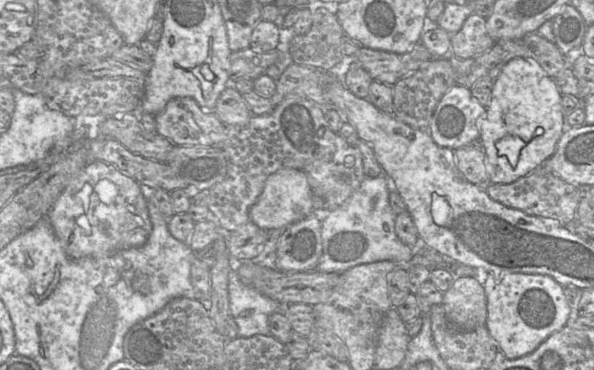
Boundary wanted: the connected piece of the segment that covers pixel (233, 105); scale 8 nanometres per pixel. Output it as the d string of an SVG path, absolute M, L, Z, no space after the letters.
M227 87L215 107L214 114L227 127L242 127L248 124L252 113L242 95L232 87Z

